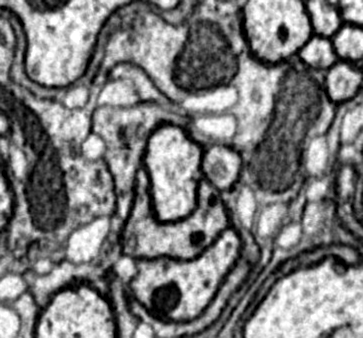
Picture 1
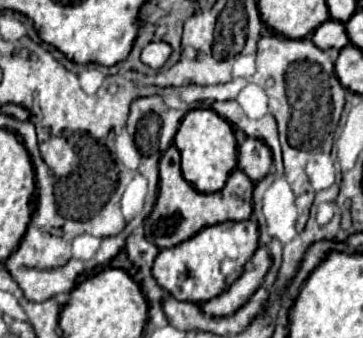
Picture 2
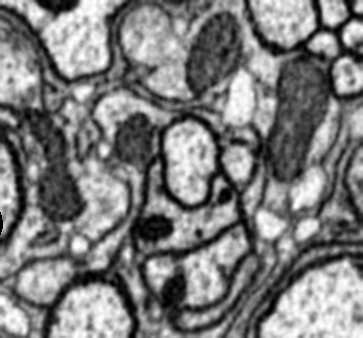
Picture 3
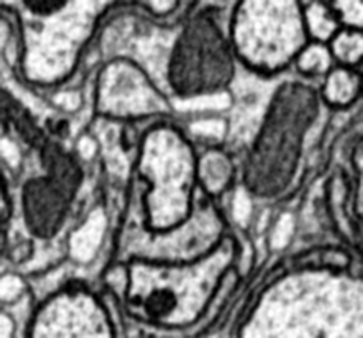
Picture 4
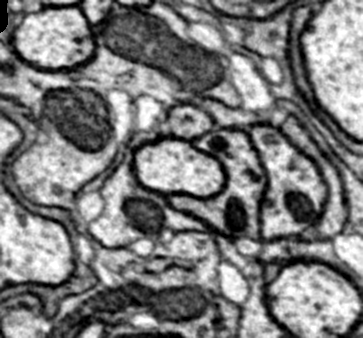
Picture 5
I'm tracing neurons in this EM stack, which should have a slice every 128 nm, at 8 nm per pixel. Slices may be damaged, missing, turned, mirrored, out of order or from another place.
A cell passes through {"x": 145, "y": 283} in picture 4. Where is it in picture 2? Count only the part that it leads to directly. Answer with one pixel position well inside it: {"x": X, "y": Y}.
{"x": 191, "y": 272}

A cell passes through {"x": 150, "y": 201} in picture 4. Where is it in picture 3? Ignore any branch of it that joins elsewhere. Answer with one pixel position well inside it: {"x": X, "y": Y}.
{"x": 191, "y": 151}

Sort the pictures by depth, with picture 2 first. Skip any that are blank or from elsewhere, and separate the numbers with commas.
2, 3, 5, 1, 4

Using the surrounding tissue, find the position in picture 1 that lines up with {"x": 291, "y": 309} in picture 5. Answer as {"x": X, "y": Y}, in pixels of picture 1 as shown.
{"x": 71, "y": 308}

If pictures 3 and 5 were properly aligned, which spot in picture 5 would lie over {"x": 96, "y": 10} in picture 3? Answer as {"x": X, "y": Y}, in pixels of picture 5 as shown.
{"x": 7, "y": 215}

